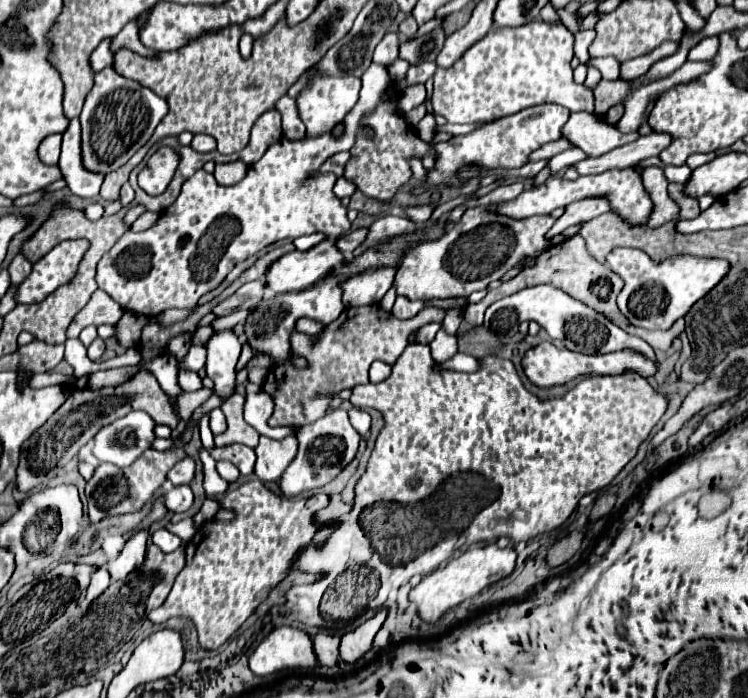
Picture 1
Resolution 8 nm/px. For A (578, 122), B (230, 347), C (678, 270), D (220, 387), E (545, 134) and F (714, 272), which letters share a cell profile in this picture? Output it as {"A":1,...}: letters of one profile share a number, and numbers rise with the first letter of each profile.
{"A":1,"B":2,"C":3,"D":2,"E":4,"F":3}

